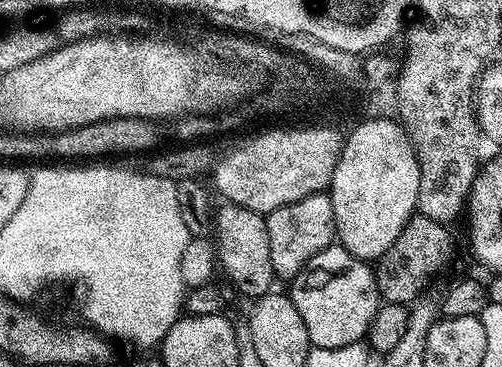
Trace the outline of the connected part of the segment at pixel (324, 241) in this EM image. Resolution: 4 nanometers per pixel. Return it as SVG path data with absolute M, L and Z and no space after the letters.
M327 191L315 192L298 202L290 202L278 210L267 213L266 235L270 237L270 266L273 277L291 282L322 250L333 247L336 240L336 223L331 195Z

